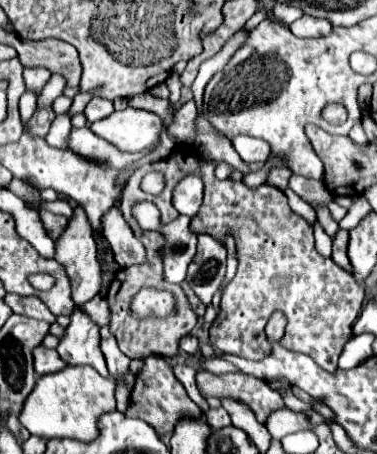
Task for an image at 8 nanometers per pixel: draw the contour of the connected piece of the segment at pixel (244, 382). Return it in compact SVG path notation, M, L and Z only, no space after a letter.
M201 372L197 388L203 396L215 396L219 400L231 398L249 406L261 424L267 424L271 412L285 408L283 396L271 389L268 383L247 374L211 374Z

